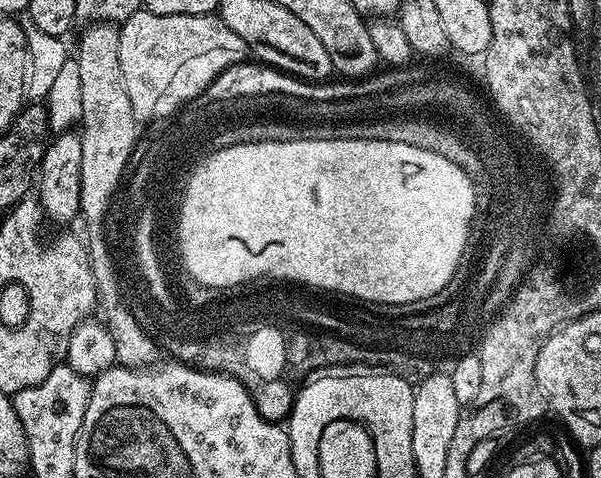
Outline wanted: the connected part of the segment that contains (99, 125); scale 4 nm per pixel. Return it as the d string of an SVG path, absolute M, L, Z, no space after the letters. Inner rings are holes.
M98 21L86 24L82 29L85 30L77 41L77 53L75 53L75 60L79 63L79 95L83 99L83 111L79 122L83 143L79 217L80 220L85 220L85 225L89 228L87 244L91 275L95 275L100 312L105 312L103 320L109 326L111 339L115 339L116 364L126 365L129 369L140 369L158 360L159 345L150 337L145 326L137 321L130 302L123 292L119 267L117 271L117 265L113 262L113 253L109 250L104 235L101 234L101 224L109 213L109 204L114 204L122 188L133 149L137 146L139 122L131 107L131 98L127 95L127 83L123 83L123 67L119 67L120 28L107 21Z

